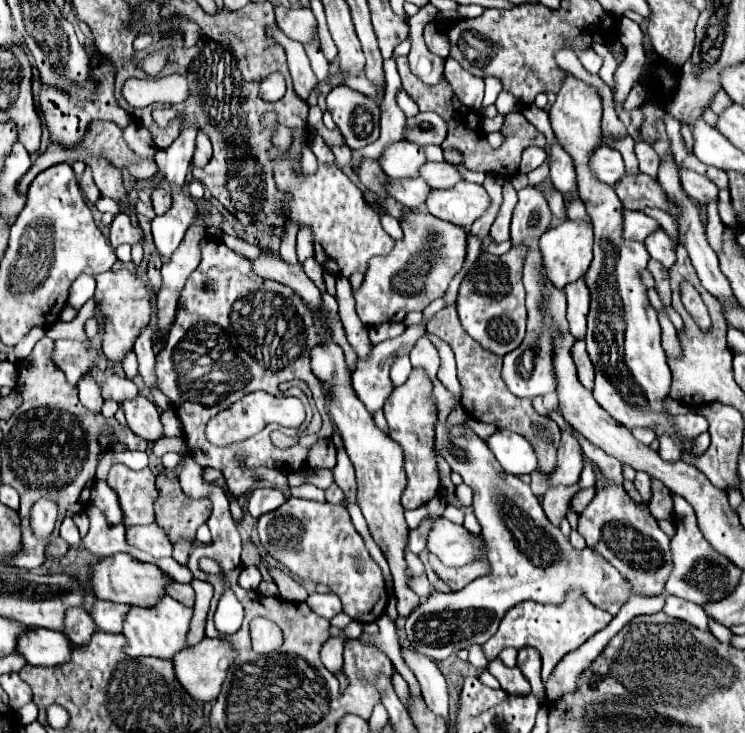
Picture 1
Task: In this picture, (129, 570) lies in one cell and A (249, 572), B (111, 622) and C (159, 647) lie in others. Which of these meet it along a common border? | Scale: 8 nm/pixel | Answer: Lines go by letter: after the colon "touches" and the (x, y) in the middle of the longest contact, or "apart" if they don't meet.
A: apart
B: touches (114, 602)
C: touches (150, 606)

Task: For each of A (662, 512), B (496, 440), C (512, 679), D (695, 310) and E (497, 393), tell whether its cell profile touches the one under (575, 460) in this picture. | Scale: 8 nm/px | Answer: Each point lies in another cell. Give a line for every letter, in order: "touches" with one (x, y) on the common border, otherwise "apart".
A: apart
B: apart
C: apart
D: apart
E: touches (556, 458)

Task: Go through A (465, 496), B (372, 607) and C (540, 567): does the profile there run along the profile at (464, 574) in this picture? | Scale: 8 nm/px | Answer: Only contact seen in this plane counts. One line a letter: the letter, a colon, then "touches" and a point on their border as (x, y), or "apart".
A: apart
B: apart
C: touches (476, 578)

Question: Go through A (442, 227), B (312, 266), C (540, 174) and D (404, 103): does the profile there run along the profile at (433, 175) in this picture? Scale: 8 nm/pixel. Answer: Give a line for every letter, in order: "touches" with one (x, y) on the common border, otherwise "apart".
A: apart
B: apart
C: apart
D: apart

